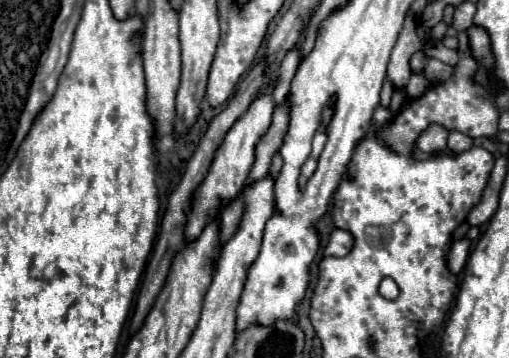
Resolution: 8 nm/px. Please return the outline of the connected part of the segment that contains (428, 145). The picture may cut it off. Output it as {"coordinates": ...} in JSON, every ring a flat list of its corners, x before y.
{"coordinates":[[431,125,427,131,423,131,417,141,415,141,415,147,425,151,425,153,439,153,439,151,445,151,447,149,447,135,449,131,441,125]]}

